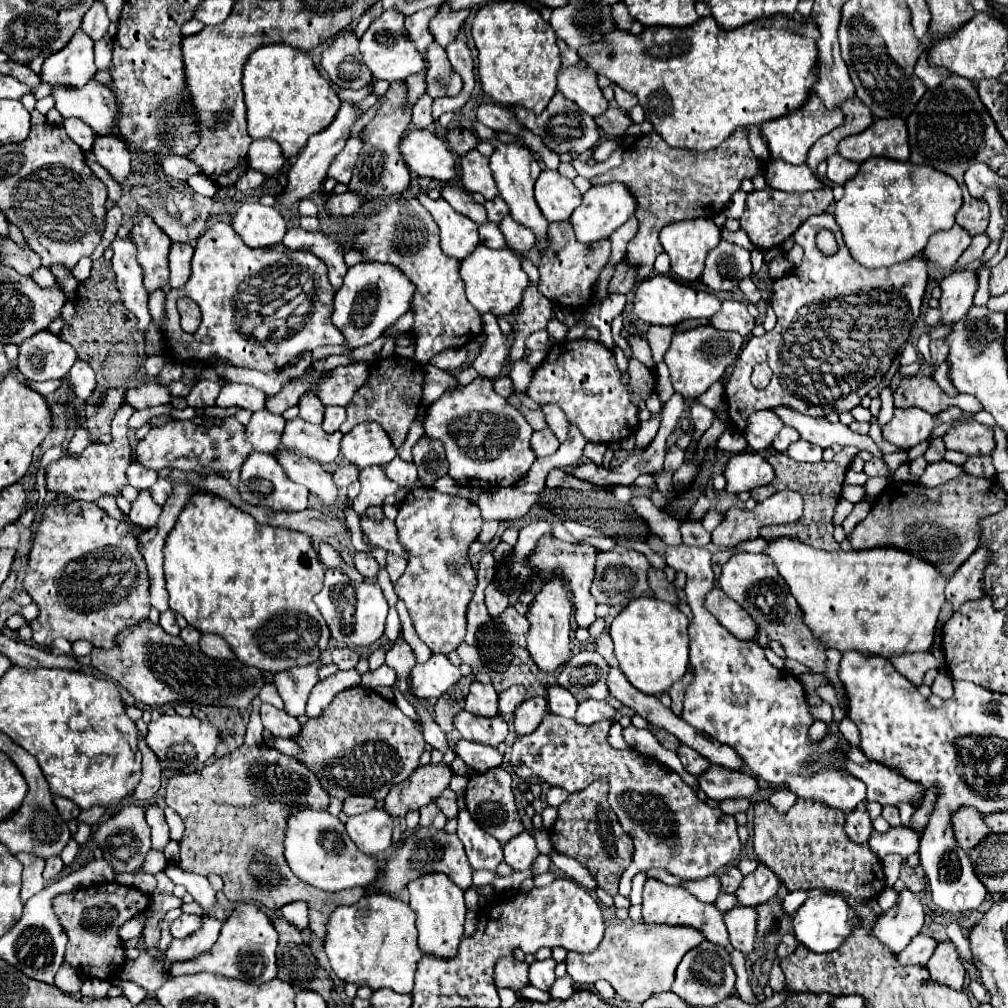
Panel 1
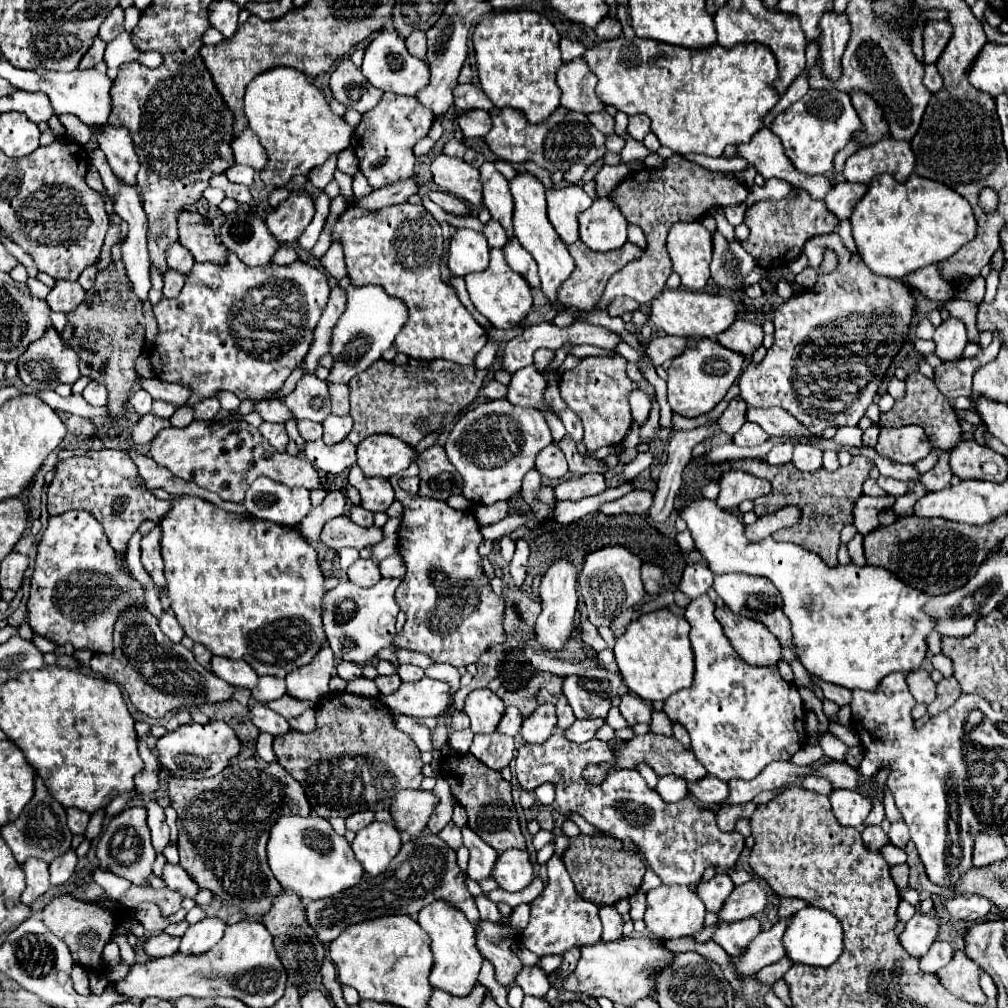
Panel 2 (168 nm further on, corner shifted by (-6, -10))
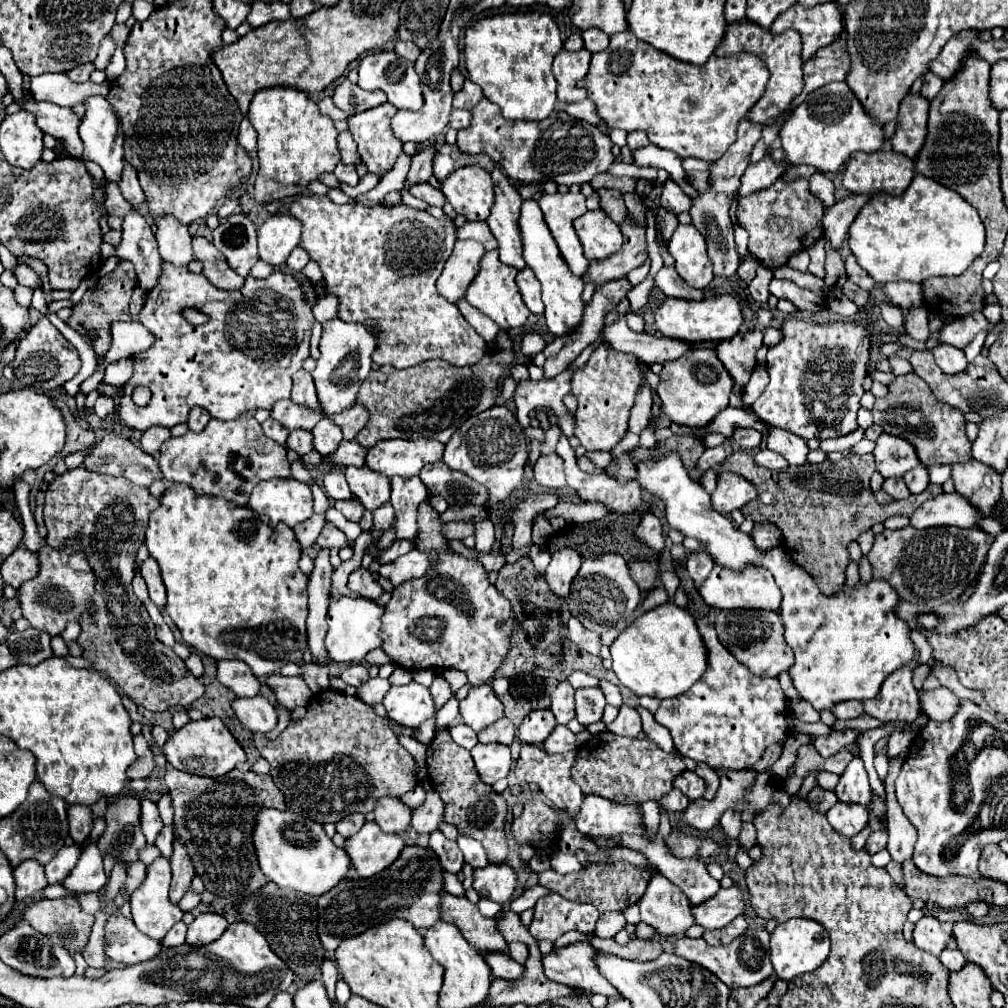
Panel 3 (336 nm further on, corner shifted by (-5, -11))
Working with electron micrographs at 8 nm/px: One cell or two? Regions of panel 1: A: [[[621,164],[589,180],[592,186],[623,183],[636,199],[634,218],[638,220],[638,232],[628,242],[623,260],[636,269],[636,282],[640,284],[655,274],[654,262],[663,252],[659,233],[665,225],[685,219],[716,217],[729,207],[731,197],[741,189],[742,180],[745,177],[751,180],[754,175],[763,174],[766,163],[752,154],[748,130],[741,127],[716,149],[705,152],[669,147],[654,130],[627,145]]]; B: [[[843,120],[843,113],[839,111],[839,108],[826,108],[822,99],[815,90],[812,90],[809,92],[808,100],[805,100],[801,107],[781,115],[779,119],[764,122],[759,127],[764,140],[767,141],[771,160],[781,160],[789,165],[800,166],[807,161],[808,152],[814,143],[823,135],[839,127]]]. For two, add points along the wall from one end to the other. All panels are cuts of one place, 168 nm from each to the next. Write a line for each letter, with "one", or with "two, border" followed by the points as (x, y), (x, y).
A: one
B: one

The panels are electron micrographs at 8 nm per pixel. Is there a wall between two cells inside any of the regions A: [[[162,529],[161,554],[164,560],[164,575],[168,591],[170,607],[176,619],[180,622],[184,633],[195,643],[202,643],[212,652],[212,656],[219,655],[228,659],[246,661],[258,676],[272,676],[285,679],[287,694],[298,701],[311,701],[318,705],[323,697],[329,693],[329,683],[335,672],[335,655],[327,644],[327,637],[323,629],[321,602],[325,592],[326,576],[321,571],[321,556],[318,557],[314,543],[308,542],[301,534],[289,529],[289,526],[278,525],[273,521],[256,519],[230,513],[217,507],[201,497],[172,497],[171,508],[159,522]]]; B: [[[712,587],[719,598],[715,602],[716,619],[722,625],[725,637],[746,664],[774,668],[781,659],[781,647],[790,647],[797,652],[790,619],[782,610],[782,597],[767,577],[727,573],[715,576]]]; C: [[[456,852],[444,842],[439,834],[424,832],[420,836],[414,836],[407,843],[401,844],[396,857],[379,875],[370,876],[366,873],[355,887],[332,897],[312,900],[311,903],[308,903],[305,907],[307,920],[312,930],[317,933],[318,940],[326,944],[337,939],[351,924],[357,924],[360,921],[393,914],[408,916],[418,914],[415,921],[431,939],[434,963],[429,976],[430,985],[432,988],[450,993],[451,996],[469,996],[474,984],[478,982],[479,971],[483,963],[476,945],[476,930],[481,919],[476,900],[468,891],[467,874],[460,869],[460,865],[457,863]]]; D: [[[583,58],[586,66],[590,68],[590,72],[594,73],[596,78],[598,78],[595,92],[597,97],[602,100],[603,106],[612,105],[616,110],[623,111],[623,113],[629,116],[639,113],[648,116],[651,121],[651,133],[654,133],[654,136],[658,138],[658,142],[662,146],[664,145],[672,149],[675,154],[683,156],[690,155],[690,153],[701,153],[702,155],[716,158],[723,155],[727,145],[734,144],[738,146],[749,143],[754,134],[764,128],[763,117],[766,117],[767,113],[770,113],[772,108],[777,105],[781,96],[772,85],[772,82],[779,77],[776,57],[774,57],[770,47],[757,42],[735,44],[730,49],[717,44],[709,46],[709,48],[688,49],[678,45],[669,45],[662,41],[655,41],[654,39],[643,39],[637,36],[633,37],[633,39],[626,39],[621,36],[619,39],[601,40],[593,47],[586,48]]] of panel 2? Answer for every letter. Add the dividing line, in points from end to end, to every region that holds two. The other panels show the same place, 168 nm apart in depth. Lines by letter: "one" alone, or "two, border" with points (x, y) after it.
A: two, border (326, 644), (318, 650), (307, 664), (294, 668), (284, 678)
B: two, border (718, 599), (733, 612), (760, 621), (781, 646)
C: two, border (416, 913), (432, 900), (448, 900), (462, 911), (467, 920), (476, 929)
D: one

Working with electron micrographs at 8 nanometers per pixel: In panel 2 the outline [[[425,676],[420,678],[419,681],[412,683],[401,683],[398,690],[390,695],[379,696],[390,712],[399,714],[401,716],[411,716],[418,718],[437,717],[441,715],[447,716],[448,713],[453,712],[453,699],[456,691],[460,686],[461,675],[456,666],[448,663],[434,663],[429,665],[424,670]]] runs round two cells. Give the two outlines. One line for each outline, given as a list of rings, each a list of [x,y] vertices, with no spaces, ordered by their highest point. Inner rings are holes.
[[[434,663],[432,665],[429,665],[429,667],[424,670],[424,672],[425,676],[430,677],[430,679],[432,678],[438,679],[439,681],[446,681],[450,685],[450,695],[452,695],[452,697],[450,698],[450,705],[448,705],[448,708],[446,708],[444,713],[445,716],[447,716],[448,713],[454,711],[454,695],[456,694],[456,691],[461,688],[461,675],[458,672],[458,668],[448,663]]]
[[[423,676],[419,681],[401,683],[390,695],[379,696],[390,712],[418,718],[445,715],[450,705],[450,685],[446,681]]]

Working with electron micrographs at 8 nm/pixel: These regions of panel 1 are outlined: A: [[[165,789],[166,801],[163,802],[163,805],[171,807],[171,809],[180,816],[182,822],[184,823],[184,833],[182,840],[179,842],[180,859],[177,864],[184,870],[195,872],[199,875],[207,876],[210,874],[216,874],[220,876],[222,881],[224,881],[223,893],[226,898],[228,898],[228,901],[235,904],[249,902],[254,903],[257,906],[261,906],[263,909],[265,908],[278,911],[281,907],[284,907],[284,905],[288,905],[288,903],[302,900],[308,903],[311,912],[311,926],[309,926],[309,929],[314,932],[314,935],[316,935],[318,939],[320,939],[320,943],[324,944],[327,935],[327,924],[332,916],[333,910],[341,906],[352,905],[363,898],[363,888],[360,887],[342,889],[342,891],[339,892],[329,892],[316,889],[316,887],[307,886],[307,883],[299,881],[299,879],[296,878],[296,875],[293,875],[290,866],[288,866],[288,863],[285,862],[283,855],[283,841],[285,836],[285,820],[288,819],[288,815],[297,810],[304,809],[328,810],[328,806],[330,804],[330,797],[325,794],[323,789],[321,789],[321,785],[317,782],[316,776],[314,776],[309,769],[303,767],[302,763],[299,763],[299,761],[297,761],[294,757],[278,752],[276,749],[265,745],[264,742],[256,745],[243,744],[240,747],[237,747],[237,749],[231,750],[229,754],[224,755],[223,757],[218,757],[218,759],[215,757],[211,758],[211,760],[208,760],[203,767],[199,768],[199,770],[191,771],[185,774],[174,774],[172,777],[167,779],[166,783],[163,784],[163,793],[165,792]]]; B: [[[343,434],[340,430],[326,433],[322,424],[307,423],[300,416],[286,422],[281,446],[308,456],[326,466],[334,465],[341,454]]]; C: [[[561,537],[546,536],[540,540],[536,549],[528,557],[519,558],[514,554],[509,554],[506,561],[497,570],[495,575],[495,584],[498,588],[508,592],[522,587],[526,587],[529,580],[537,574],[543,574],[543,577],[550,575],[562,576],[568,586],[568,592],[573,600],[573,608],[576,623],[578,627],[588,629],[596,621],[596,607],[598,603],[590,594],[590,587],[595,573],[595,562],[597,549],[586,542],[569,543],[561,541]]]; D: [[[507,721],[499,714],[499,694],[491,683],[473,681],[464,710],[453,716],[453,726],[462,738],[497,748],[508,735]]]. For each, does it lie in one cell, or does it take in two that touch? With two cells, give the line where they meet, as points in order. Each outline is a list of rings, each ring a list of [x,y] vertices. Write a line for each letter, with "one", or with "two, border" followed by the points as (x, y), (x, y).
A: one
B: one
C: one
D: two, border (464, 710), (484, 717), (498, 714)

